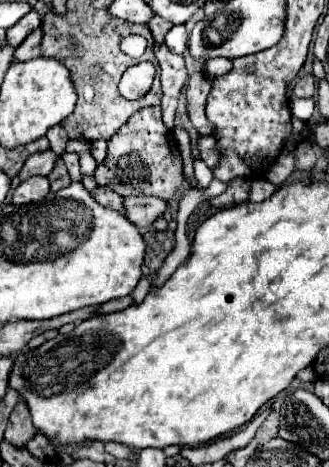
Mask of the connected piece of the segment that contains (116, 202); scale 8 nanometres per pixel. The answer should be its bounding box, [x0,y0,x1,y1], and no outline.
[90,186,124,212]

